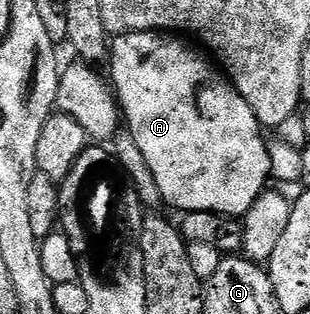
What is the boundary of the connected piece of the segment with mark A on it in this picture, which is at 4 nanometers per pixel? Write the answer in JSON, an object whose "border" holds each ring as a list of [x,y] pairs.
{"border":[[[137,30],[134,34],[119,34],[113,39],[112,49],[109,51],[108,67],[110,66],[110,74],[114,77],[112,90],[116,95],[121,117],[124,119],[131,136],[135,138],[136,144],[140,146],[144,158],[147,160],[148,168],[152,170],[152,174],[156,178],[156,185],[162,193],[163,203],[167,207],[169,205],[175,206],[178,212],[189,212],[191,210],[216,212],[217,214],[225,214],[227,218],[241,219],[252,208],[262,192],[267,189],[268,184],[266,182],[271,181],[270,154],[266,151],[265,140],[262,139],[264,127],[252,112],[250,105],[244,100],[244,96],[240,96],[240,92],[231,84],[225,73],[217,65],[211,64],[209,66],[196,51],[189,50],[178,38],[181,37],[171,36],[166,32]]]}

